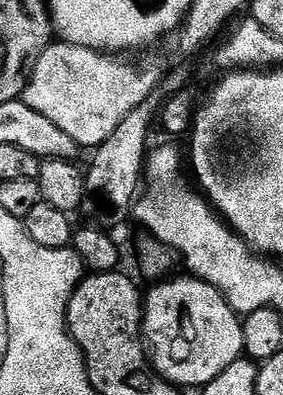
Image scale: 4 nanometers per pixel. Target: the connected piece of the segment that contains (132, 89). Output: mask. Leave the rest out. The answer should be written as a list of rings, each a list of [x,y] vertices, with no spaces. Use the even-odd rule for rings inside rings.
[[[51,42],[40,53],[40,61],[32,69],[21,100],[36,109],[36,113],[48,117],[63,133],[68,133],[79,148],[96,148],[108,141],[116,133],[116,125],[156,90],[164,74],[164,66],[154,55],[139,63],[126,64],[118,59],[121,58],[80,45]]]

